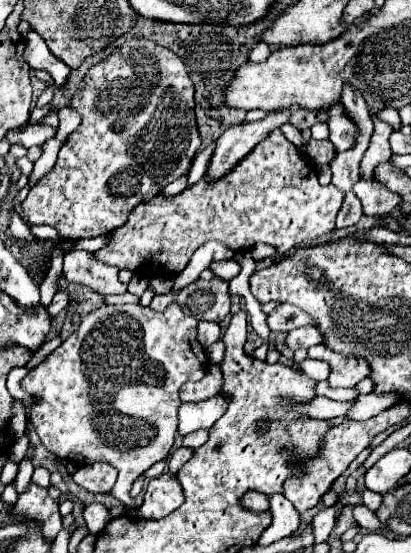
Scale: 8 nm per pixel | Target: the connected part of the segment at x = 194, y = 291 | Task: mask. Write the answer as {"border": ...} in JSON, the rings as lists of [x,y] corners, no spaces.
{"border":[[[199,279],[197,283],[185,287],[181,293],[155,295],[149,307],[153,311],[163,311],[171,301],[179,303],[185,315],[193,315],[199,321],[205,319],[221,323],[229,315],[229,283],[223,279],[213,279],[211,283]]]}

